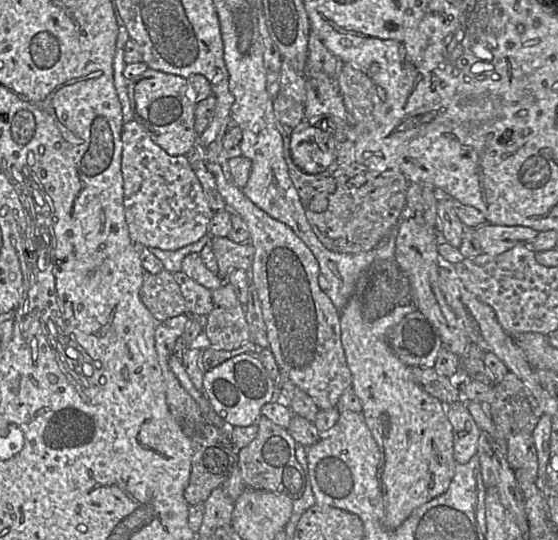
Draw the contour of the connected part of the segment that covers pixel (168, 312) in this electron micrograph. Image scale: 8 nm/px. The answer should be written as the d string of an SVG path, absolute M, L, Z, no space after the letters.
M165 269L156 274L144 275L139 296L158 322L184 314L187 310L178 283L173 274Z

